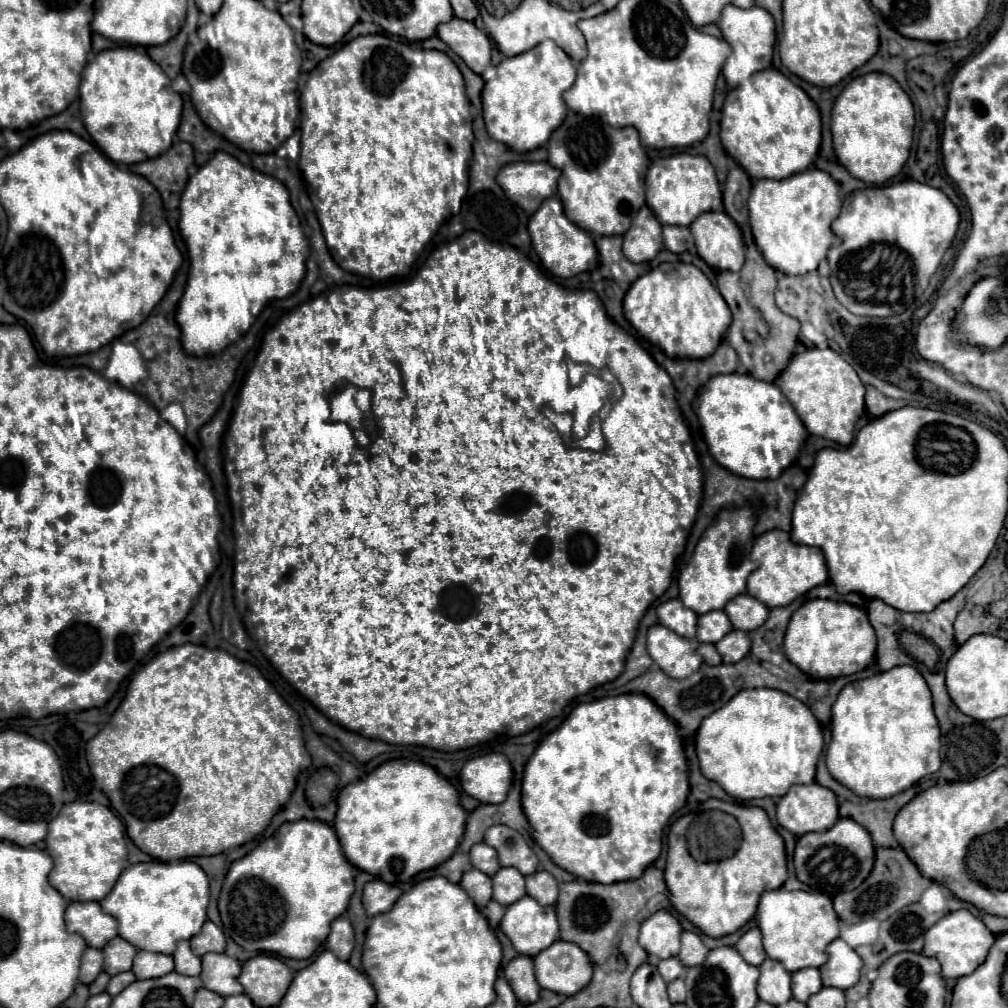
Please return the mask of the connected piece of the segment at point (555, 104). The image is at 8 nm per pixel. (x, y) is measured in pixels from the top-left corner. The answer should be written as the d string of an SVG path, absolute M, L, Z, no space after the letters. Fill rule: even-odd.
M549 39L521 55L503 59L497 65L497 77L487 81L481 93L487 133L519 153L533 151L547 143L549 135L561 125L561 119L565 119L567 105L563 93L573 85L575 73L573 59Z

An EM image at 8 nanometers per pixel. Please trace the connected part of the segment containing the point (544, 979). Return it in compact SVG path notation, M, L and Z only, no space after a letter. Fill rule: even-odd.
M555 941L551 947L541 951L533 961L537 971L537 981L541 983L541 987L555 993L575 995L593 977L593 965L587 953L581 951L575 943ZM561 955L571 957L571 965L567 969L561 969L555 963Z

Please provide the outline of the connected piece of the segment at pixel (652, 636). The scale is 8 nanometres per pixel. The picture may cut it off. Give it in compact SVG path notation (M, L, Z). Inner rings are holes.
M659 623L649 627L647 651L661 671L673 679L689 677L703 663L703 657L697 653L697 647L691 639L681 637Z

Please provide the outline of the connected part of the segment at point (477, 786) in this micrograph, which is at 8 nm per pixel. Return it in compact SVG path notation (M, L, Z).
M503 753L469 759L461 769L461 787L481 803L503 803L511 787L511 763Z

